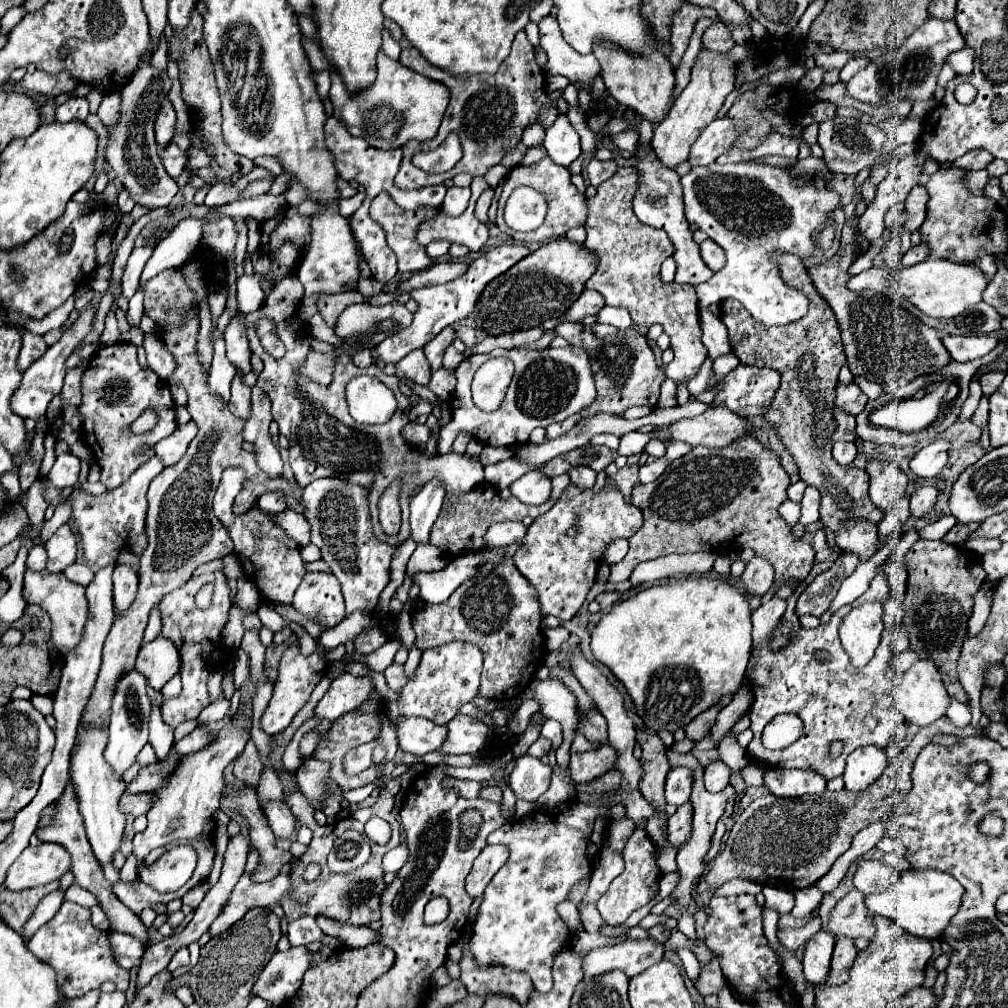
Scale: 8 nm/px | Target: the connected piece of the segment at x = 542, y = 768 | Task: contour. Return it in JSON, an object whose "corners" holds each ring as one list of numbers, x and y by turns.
{"corners":[[530,755,516,759,516,767,508,777,510,789,516,793,516,797,532,803,550,787,550,779,552,767]]}

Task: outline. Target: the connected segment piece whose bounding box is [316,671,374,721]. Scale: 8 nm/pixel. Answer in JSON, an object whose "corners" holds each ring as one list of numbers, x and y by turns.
{"corners":[[346,671,332,681,324,699,320,699,316,707,316,715,334,721,344,713,358,709,364,701,370,699,372,691,374,681,370,677,356,677]]}

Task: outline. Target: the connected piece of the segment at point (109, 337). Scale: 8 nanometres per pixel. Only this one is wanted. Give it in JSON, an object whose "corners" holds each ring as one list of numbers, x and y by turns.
{"corners":[[113,303,106,316,104,333,102,333,102,337,100,337,102,347,108,347,108,345,115,344,120,340,121,333,118,329,118,323,115,316,116,309,117,305]]}

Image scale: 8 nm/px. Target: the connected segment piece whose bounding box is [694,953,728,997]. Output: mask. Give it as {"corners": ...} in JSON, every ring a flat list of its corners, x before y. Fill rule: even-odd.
{"corners":[[714,953,714,957,706,965,700,965,700,975,694,985,702,997,716,995,720,993,720,989,728,987,728,981,724,979,724,973,720,969,720,955]]}

